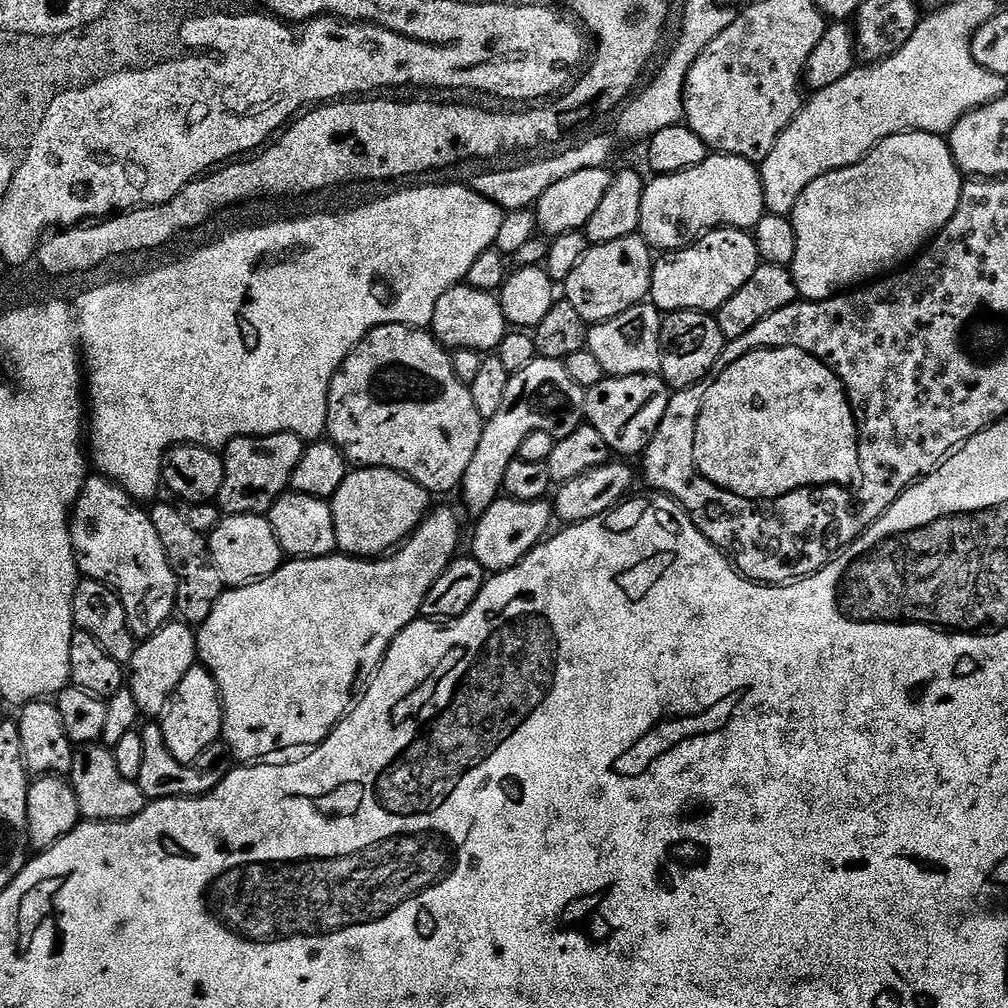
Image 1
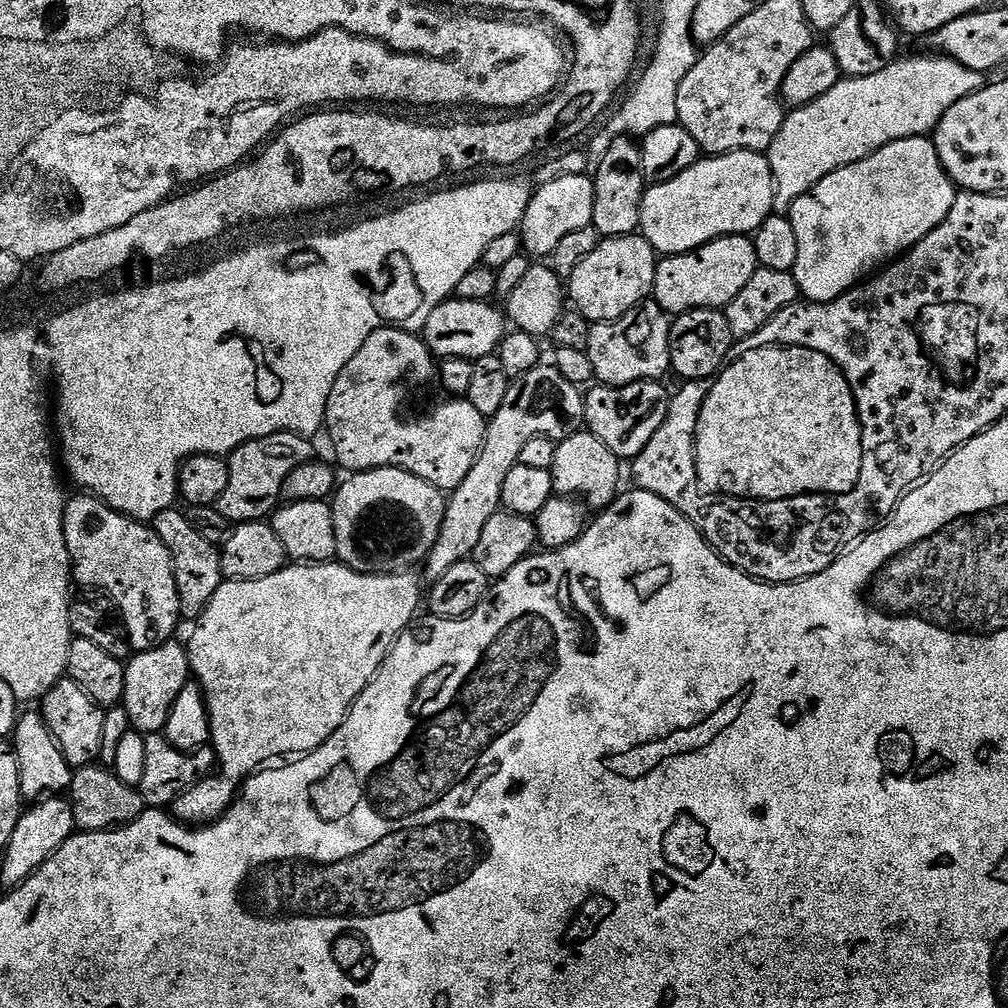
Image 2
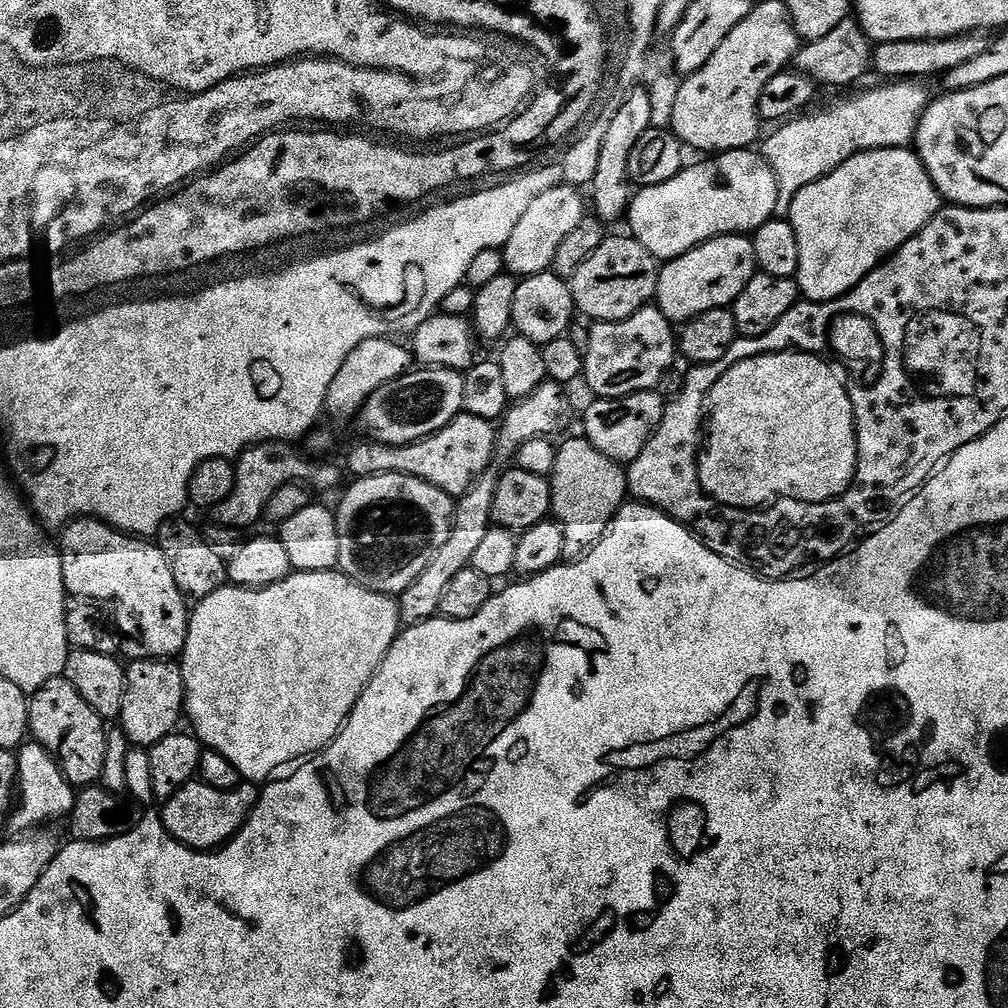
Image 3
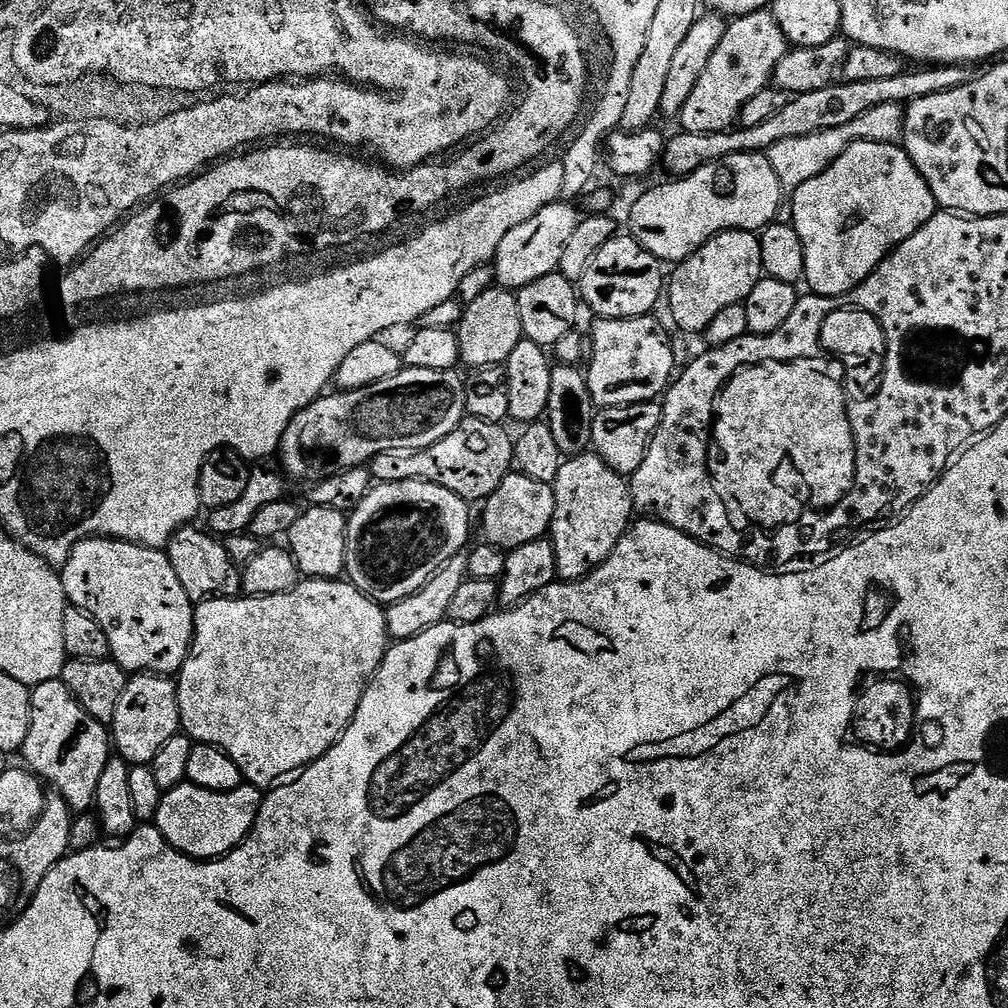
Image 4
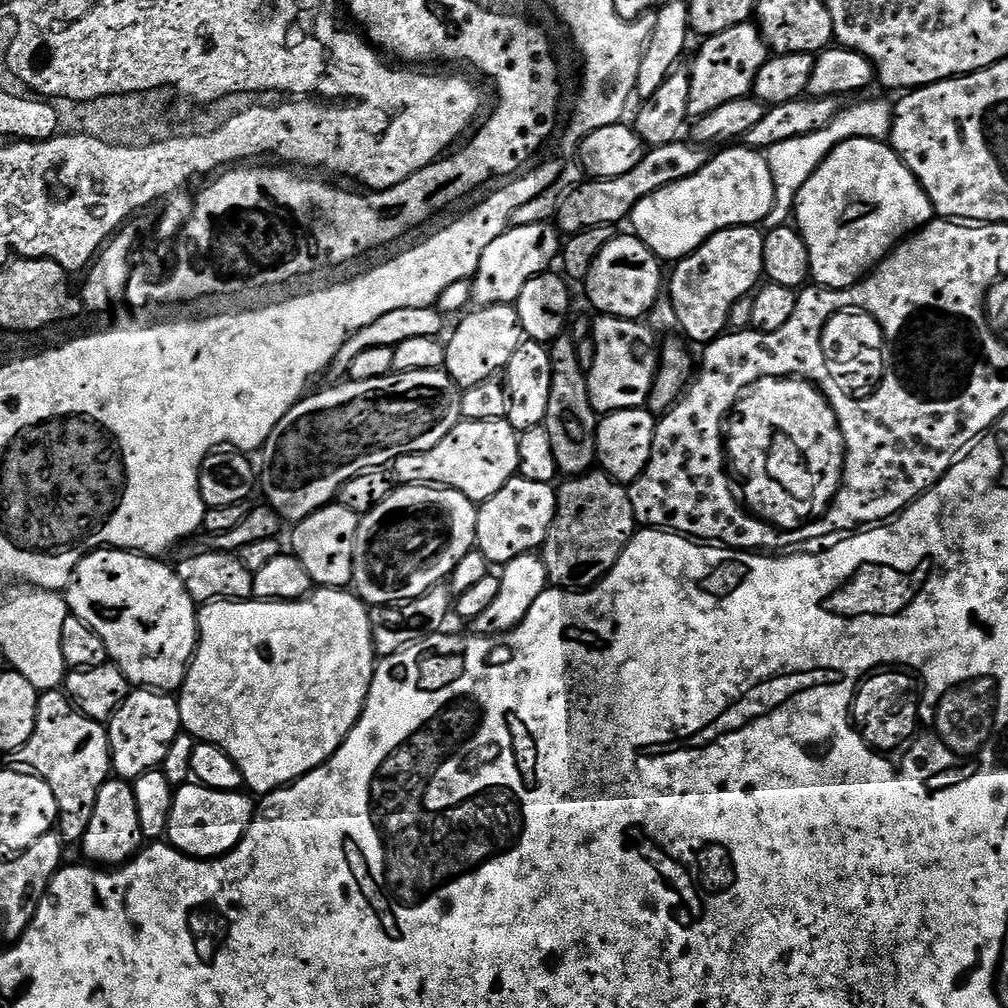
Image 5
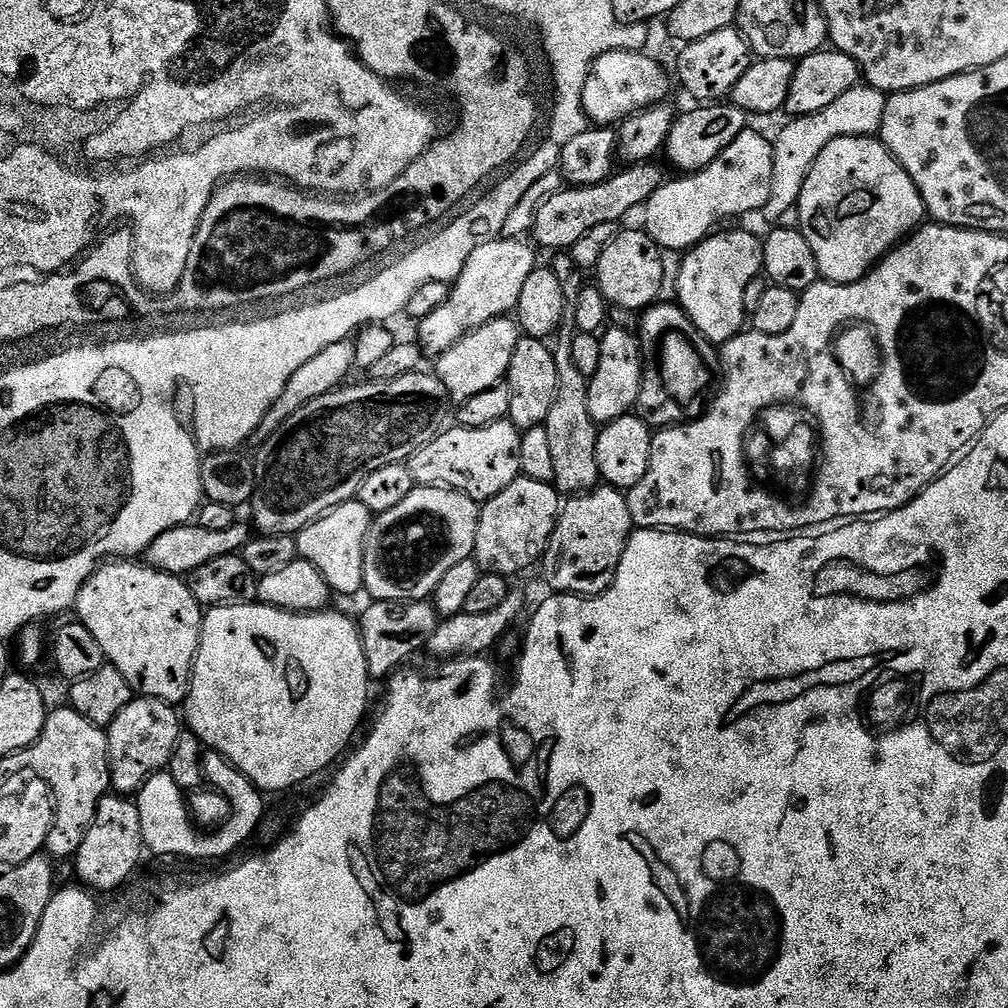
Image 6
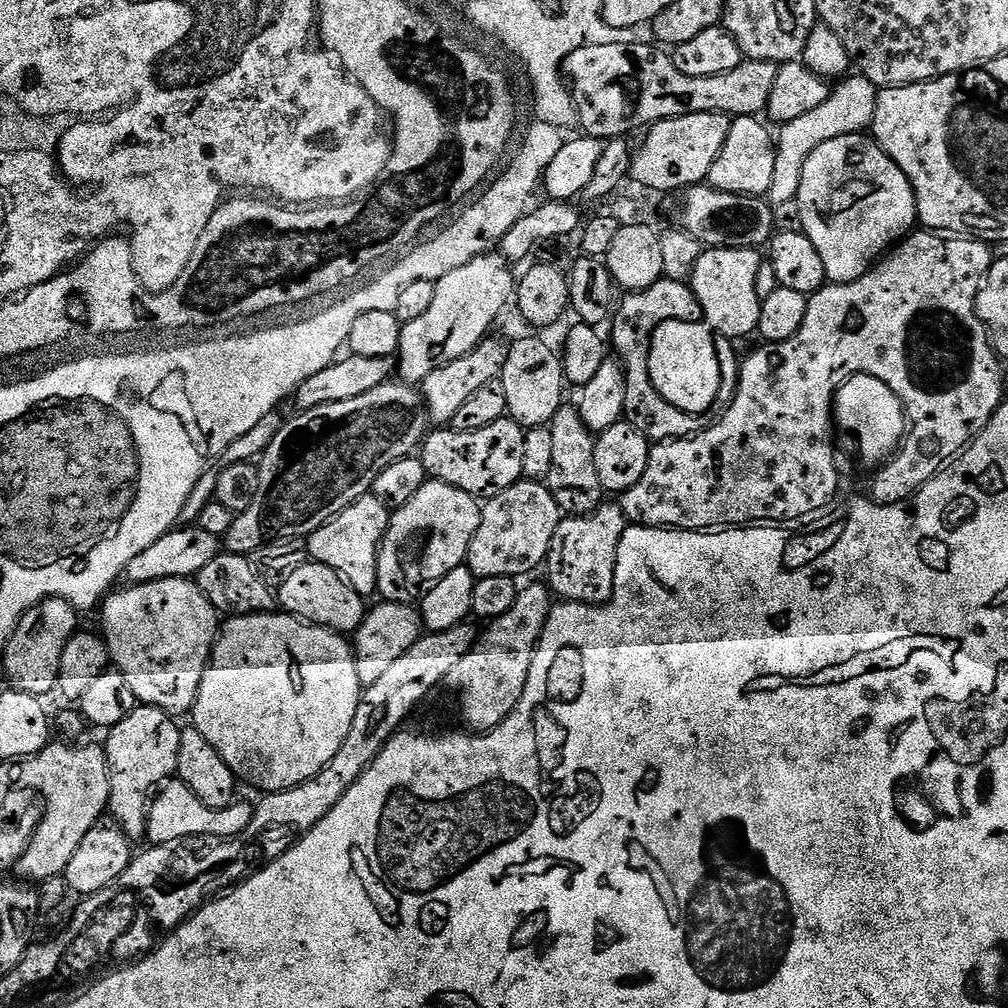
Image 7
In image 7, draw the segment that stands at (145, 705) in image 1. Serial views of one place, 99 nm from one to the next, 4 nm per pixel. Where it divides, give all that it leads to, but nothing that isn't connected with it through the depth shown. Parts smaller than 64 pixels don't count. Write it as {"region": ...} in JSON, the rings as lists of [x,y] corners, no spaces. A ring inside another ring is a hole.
{"region":[[[137,706],[126,718],[122,718],[122,722],[118,722],[118,726],[114,726],[107,733],[106,751],[108,754],[108,769],[110,770],[108,807],[120,829],[133,842],[139,842],[140,839],[143,841],[146,836],[150,797],[154,792],[152,784],[156,784],[155,786],[163,785],[176,771],[178,742],[180,741],[182,728],[181,725],[176,725],[172,720],[175,719],[161,708]]]}

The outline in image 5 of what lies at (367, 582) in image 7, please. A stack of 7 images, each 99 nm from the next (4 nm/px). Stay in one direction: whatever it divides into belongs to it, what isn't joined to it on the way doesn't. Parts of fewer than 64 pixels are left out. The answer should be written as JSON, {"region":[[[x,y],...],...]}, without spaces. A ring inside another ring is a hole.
{"region":[[[338,502],[314,510],[306,518],[295,521],[292,532],[291,555],[302,562],[306,574],[310,574],[313,585],[322,588],[347,589],[354,574],[354,538],[358,534],[360,516],[354,510],[346,510]]]}

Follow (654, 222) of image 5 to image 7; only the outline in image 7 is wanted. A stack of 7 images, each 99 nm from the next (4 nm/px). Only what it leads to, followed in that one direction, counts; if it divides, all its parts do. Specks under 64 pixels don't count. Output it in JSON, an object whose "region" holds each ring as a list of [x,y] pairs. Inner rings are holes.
{"region":[[[755,116],[735,117],[726,138],[726,146],[718,154],[710,170],[707,183],[723,192],[733,192],[743,196],[763,197],[774,182],[774,162],[776,161],[776,141],[773,133],[764,129],[765,121]]]}

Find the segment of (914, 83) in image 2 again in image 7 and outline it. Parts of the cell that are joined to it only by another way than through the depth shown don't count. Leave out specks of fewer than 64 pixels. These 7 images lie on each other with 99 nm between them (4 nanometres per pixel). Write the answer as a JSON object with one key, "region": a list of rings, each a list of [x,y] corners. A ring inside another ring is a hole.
{"region":[[[845,75],[833,87],[832,93],[826,98],[826,102],[822,102],[822,106],[802,114],[802,118],[794,118],[794,122],[779,125],[778,135],[775,137],[774,182],[770,182],[770,190],[766,194],[769,204],[791,205],[795,201],[798,186],[802,186],[802,166],[806,166],[806,158],[810,158],[810,154],[814,154],[814,150],[818,150],[822,142],[830,142],[830,138],[855,136],[871,129],[877,91],[876,85],[871,84],[865,76]]]}

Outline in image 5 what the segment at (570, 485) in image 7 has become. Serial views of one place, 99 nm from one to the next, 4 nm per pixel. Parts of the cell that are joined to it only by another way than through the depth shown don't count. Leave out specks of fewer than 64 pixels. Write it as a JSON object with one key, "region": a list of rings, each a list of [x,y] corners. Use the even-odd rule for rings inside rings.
{"region":[[[570,335],[559,336],[551,341],[550,354],[550,406],[546,406],[544,429],[550,434],[550,443],[554,445],[554,462],[558,462],[561,477],[583,476],[593,471],[596,459],[596,426],[598,413],[590,402],[588,373],[578,362],[577,341]]]}

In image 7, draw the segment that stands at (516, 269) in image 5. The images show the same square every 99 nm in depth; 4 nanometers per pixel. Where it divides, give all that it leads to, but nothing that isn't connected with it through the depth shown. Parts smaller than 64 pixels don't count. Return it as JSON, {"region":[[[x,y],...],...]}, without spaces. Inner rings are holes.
{"region":[[[499,254],[475,256],[466,266],[451,270],[436,281],[434,303],[422,318],[403,325],[400,329],[398,376],[405,384],[419,385],[434,370],[473,352],[481,340],[489,335],[492,323],[504,307],[509,307],[514,296],[513,269]]]}

